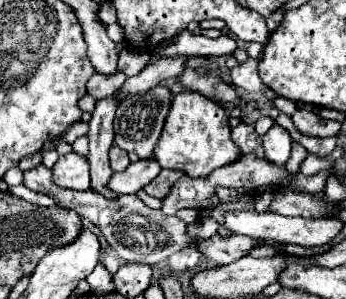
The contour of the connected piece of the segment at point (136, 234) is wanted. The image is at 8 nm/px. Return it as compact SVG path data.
M43 164L35 166L33 170L23 172L25 174L25 186L51 196L59 206L63 208L71 208L77 214L85 216L87 220L91 220L101 234L105 236L105 240L109 242L109 246L117 252L119 258L123 258L125 262L139 262L139 264L157 264L167 260L171 254L179 252L181 248L191 244L191 238L187 236L185 224L175 218L175 216L165 216L161 210L151 210L149 206L143 204L143 200L137 194L131 196L119 196L115 200L107 200L99 194L95 194L93 190L87 192L77 192L77 190L65 190L59 188L53 180L51 180L51 170L45 168Z

